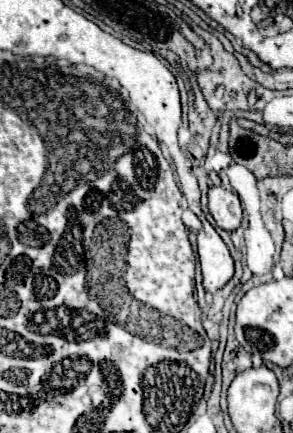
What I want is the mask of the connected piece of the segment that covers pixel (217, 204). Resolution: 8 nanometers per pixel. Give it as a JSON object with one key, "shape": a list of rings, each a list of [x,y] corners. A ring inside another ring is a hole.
{"shape":[[[210,187],[208,191],[210,215],[224,231],[234,231],[242,221],[242,207],[238,195],[224,187]]]}

